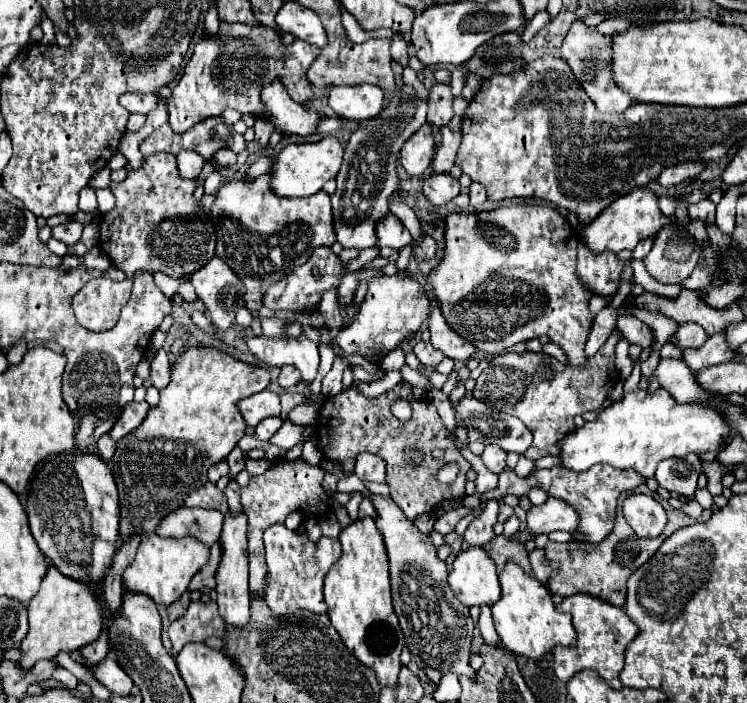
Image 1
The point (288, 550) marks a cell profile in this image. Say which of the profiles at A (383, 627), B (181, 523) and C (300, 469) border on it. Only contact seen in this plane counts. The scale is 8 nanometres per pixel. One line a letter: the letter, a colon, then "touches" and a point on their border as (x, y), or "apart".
A: touches (326, 574)
B: apart
C: touches (265, 554)

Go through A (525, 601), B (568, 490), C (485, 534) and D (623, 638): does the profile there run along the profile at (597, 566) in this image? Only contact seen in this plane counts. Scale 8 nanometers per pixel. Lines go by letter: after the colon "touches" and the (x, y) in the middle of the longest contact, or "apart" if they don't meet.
A: touches (547, 589)
B: touches (598, 542)
C: apart
D: touches (594, 597)

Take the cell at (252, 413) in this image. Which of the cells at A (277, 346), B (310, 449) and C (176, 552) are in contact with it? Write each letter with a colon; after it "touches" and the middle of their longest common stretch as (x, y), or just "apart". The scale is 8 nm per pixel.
A: apart
B: apart
C: apart

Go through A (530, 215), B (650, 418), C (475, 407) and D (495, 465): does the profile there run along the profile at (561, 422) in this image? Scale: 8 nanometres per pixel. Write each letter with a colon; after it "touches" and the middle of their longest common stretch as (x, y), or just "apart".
A: touches (577, 365)
B: touches (563, 439)
C: touches (512, 415)
D: apart

